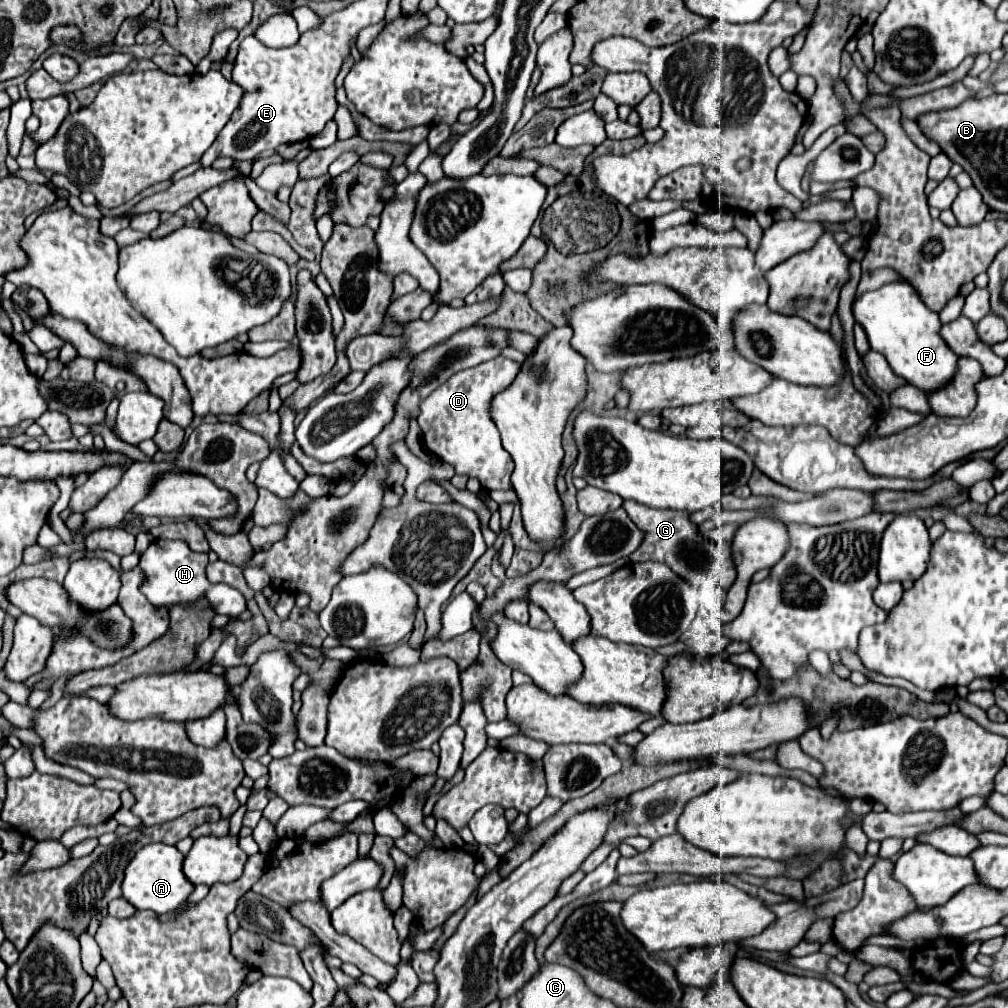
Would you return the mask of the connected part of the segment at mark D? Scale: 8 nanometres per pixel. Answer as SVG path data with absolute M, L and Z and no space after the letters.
M497 356L475 368L453 374L445 384L433 390L421 404L417 422L423 432L425 448L455 468L457 474L479 478L485 490L511 490L511 456L503 450L497 426L489 418L489 400L519 372L519 364Z

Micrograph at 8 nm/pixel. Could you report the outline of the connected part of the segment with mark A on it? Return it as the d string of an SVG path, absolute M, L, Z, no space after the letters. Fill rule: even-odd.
M157 842L139 850L125 868L125 878L121 882L123 898L131 902L137 910L153 910L155 914L165 914L175 910L193 892L191 882L183 876L183 854L169 844Z

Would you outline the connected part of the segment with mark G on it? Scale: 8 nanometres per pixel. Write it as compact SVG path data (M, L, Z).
M625 500L623 508L629 514L629 518L645 532L645 540L639 546L639 550L635 550L629 556L631 562L645 562L645 560L665 562L671 570L675 570L675 574L683 576L693 586L717 586L719 584L727 590L731 588L733 580L737 578L737 572L731 560L729 544L711 546L711 542L703 542L703 538L695 534L695 526L691 526L687 512L647 508L635 500Z

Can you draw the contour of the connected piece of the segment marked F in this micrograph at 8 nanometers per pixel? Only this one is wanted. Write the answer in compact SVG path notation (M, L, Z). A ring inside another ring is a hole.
M889 282L865 292L853 304L855 320L865 328L871 350L881 352L893 372L923 392L933 392L951 382L957 372L957 354L939 336L939 314L927 310L915 290L905 282Z

